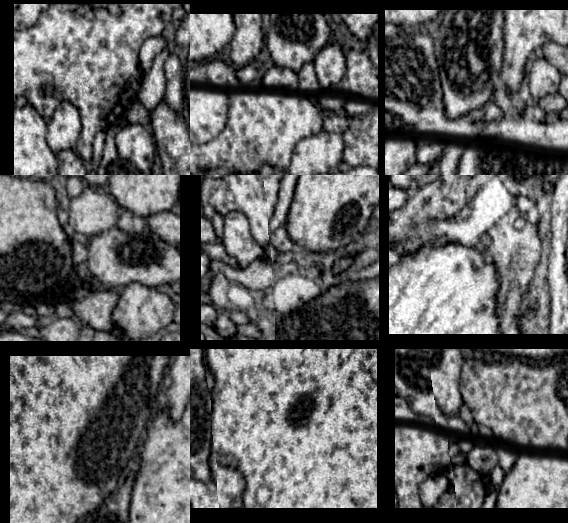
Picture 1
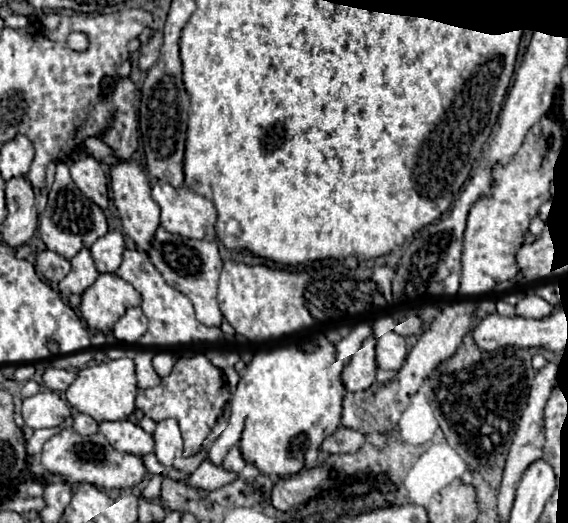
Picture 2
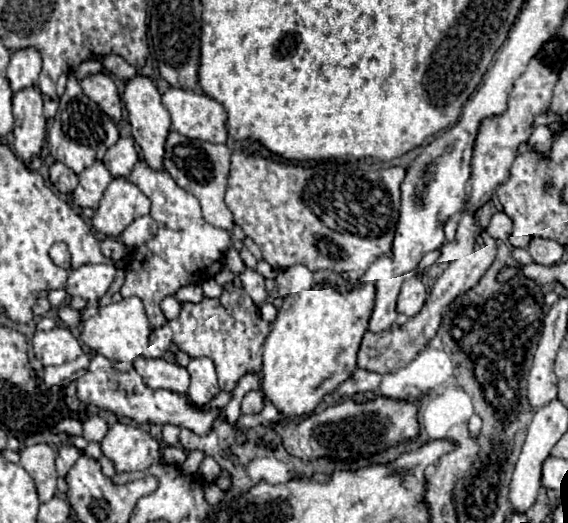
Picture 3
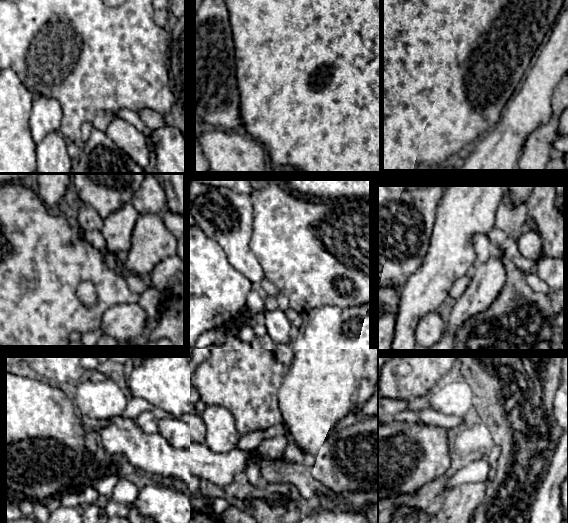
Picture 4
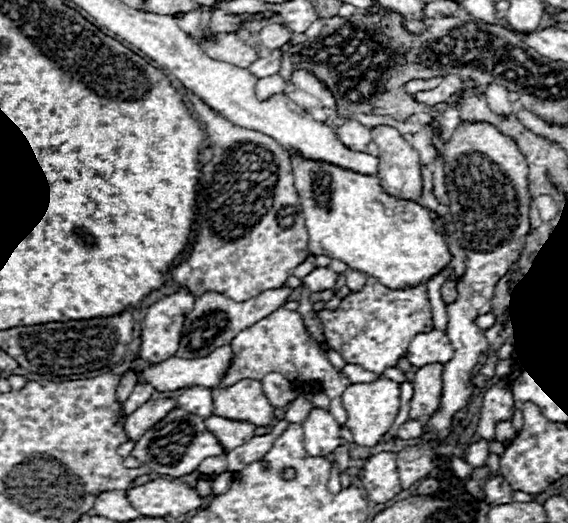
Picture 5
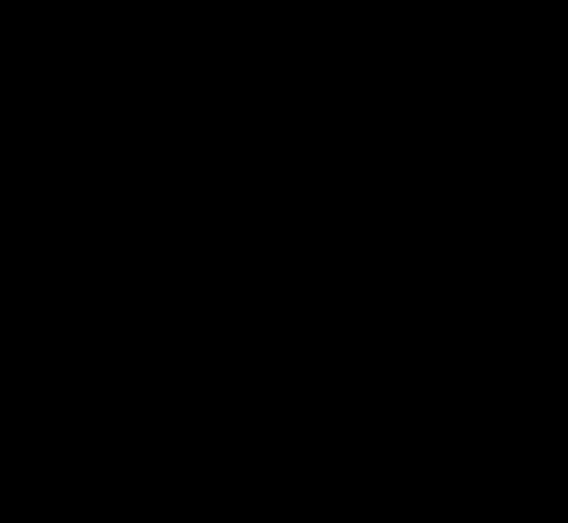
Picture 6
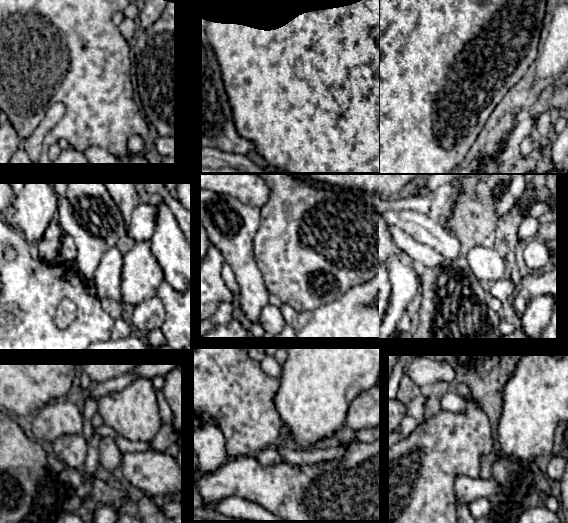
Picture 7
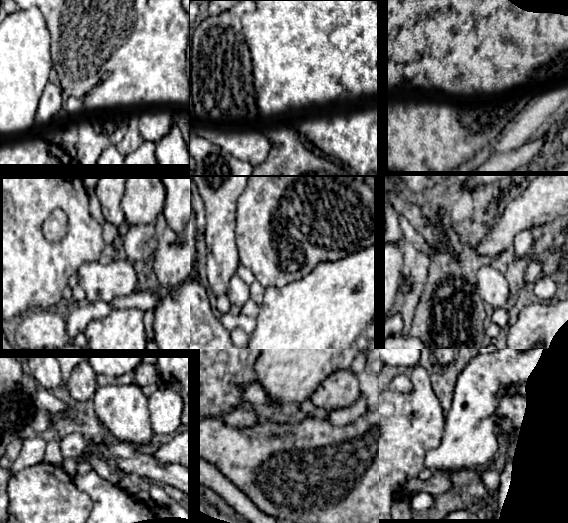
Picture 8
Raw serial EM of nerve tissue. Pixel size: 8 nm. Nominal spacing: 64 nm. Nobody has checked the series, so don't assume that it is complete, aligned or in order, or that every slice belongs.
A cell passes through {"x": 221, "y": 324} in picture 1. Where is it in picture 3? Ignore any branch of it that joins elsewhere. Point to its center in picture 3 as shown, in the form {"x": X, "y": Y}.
{"x": 190, "y": 467}

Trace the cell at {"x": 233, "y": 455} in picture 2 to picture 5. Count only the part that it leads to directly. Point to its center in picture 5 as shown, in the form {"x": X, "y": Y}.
{"x": 449, "y": 293}

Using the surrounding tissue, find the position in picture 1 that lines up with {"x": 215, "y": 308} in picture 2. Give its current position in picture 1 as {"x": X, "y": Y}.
{"x": 459, "y": 402}

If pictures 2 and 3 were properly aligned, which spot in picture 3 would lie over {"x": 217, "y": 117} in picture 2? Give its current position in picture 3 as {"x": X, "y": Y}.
{"x": 227, "y": 27}

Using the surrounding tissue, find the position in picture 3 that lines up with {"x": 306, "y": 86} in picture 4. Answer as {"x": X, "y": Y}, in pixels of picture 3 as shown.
{"x": 273, "y": 51}

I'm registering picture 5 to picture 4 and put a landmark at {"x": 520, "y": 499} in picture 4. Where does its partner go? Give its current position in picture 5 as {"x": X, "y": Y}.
{"x": 529, "y": 64}

